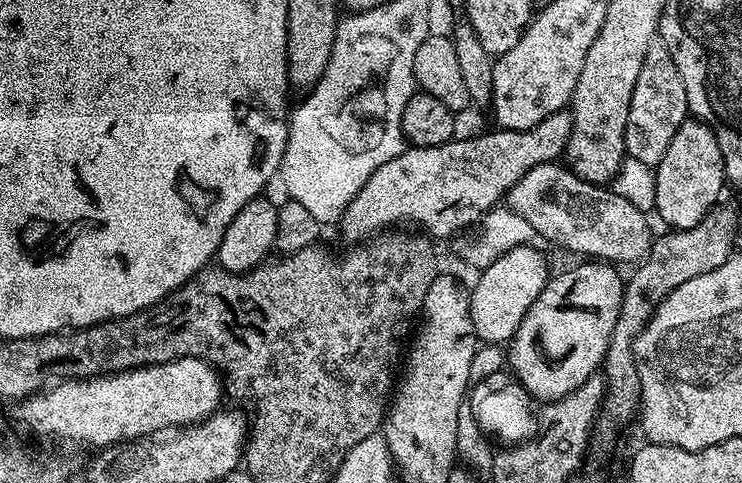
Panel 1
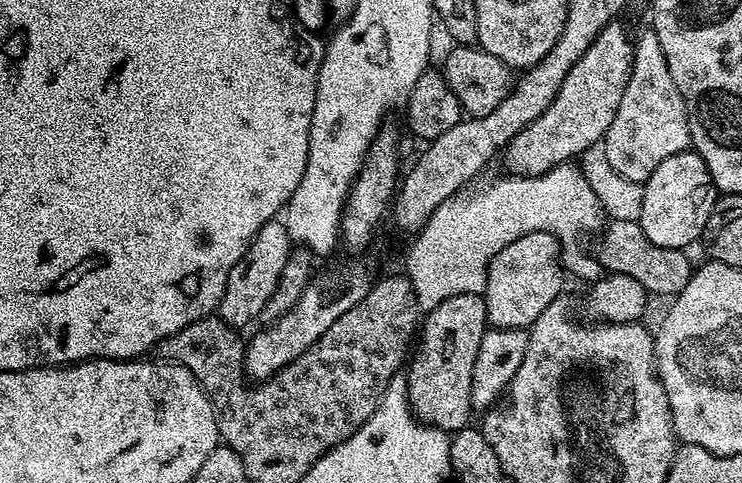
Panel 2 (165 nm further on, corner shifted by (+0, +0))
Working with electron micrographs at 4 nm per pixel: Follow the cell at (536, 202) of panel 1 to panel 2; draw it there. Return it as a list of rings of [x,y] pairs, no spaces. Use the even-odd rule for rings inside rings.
[[[612,220],[608,225],[608,229],[603,229],[604,241],[598,249],[600,264],[603,265],[605,273],[626,274],[637,282],[642,282],[644,289],[653,297],[675,298],[690,282],[694,264],[688,261],[689,253],[685,249],[654,246],[654,242],[646,238],[638,222]]]

